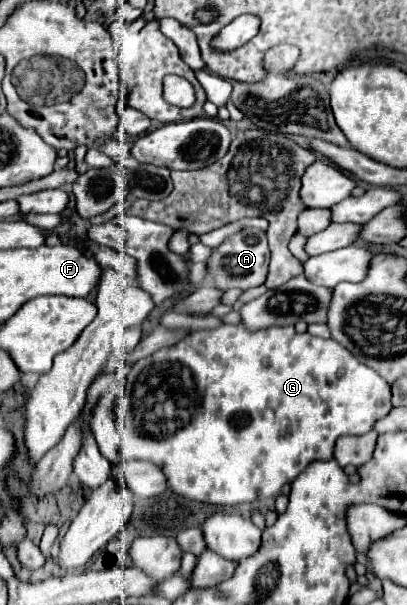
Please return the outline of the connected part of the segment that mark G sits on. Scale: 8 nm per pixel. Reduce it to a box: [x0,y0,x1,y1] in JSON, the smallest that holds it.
[91,324,391,506]

